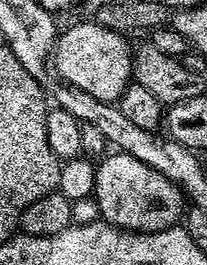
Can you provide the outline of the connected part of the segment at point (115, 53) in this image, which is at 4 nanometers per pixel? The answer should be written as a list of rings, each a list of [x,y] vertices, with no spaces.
[[[96,21],[77,23],[60,32],[53,47],[51,67],[57,70],[57,79],[70,87],[89,93],[101,103],[117,103],[133,78],[134,48],[126,36],[103,29]]]

